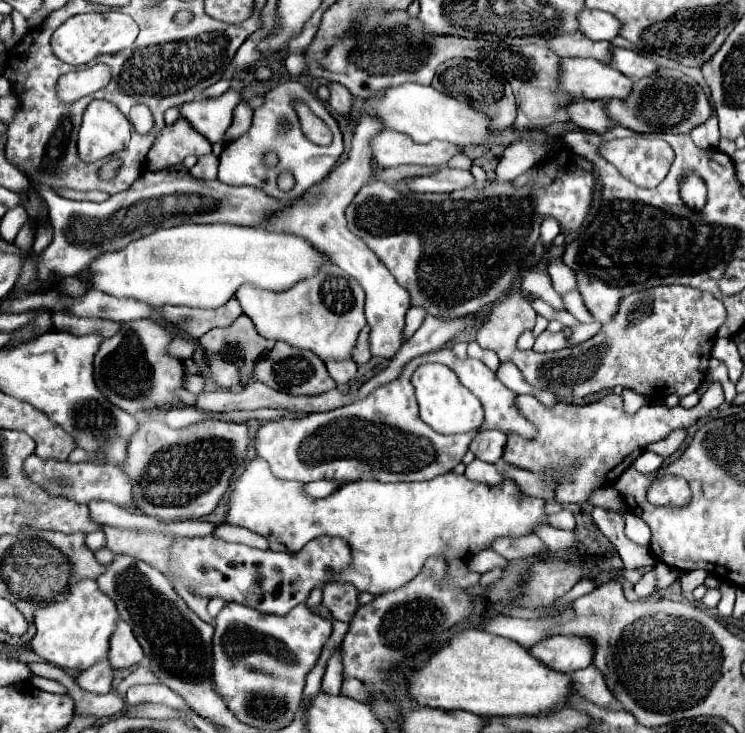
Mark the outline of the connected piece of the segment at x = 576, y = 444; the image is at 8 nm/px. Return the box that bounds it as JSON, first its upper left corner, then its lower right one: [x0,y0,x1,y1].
[503,383,723,503]

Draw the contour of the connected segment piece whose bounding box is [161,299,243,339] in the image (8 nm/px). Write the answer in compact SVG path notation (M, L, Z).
M237 299L217 309L191 309L191 307L163 307L163 317L175 331L185 331L189 337L199 339L215 327L229 327L241 313Z

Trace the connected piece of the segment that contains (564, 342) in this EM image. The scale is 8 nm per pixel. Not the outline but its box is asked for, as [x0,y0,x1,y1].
[533,331,571,353]

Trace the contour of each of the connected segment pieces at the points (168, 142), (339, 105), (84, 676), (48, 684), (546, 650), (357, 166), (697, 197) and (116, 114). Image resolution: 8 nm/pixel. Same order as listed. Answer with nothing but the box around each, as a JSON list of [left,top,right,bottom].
[[147,117,211,171],[329,83,353,117],[77,657,113,693],[30,676,67,695],[529,635,595,673],[267,115,411,359],[681,175,707,211],[77,101,131,163]]

